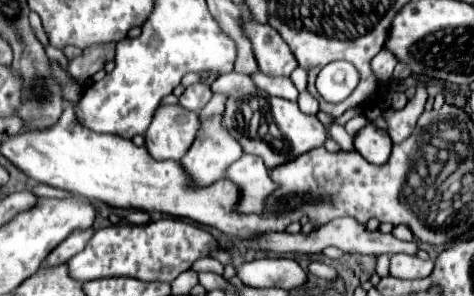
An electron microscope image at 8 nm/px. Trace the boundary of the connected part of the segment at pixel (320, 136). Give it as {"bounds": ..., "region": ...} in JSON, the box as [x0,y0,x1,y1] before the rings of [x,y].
{"bounds":[210,71,326,169],"region":[[[232,71],[220,75],[210,87],[212,93],[228,95],[222,127],[240,143],[244,153],[262,157],[268,169],[274,169],[282,163],[288,163],[292,157],[300,157],[316,147],[322,147],[326,139],[326,127],[318,121],[318,117],[302,113],[298,103],[268,95],[266,91],[258,89],[254,81],[244,73]]]}

